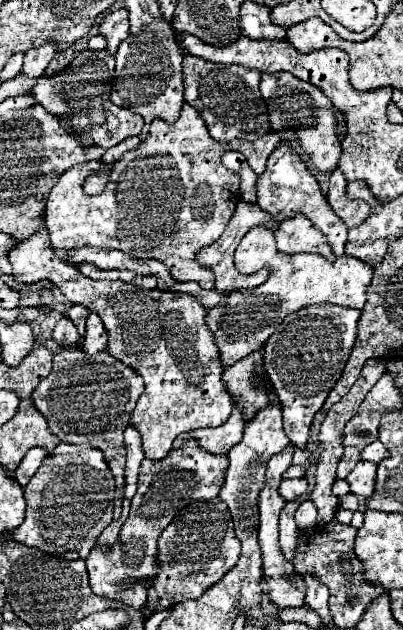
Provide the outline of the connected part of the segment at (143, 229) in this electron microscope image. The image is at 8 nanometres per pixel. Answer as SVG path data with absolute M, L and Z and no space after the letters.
M183 105L181 115L175 123L165 123L163 119L155 119L149 129L149 137L137 147L137 151L129 151L123 155L123 159L115 165L111 171L109 183L103 193L89 197L83 193L83 181L85 175L95 171L99 167L99 161L89 161L89 163L79 163L67 169L57 185L51 189L47 207L45 207L45 219L47 219L47 229L51 235L51 247L55 251L71 251L71 249L81 249L81 247L97 247L97 249L121 249L137 259L157 259L169 267L169 273L175 281L197 281L203 289L213 289L215 287L215 276L211 269L201 267L195 261L195 253L217 241L227 227L237 201L241 199L239 195L239 177L225 169L221 165L221 155L225 151L241 151L248 163L251 163L255 173L265 171L265 163L269 155L281 145L281 137L277 133L263 135L261 139L255 141L241 141L241 139L231 139L229 143L217 143L205 127L205 121L201 115L191 107Z

